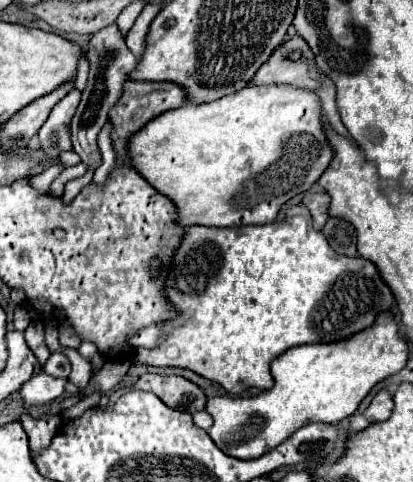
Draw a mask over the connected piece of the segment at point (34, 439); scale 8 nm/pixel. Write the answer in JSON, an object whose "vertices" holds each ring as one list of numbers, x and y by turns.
{"vertices":[[25,410,21,414,21,424,29,436,29,446,33,454,41,454,43,450,47,450,47,446,51,444,53,436,57,434,59,426,61,426,61,416,53,414,53,416,45,416,41,420,33,420,29,416,29,412]]}

